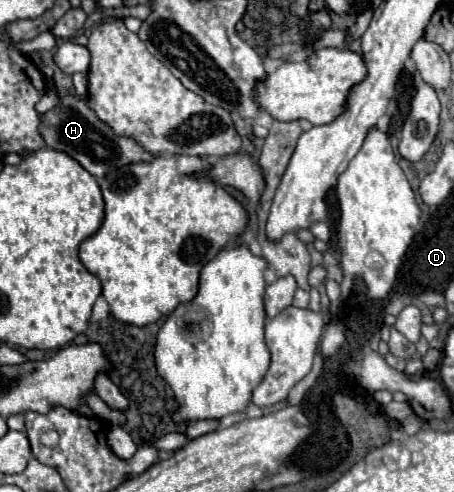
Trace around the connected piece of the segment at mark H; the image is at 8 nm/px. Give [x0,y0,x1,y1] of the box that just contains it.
[40,97,154,177]

